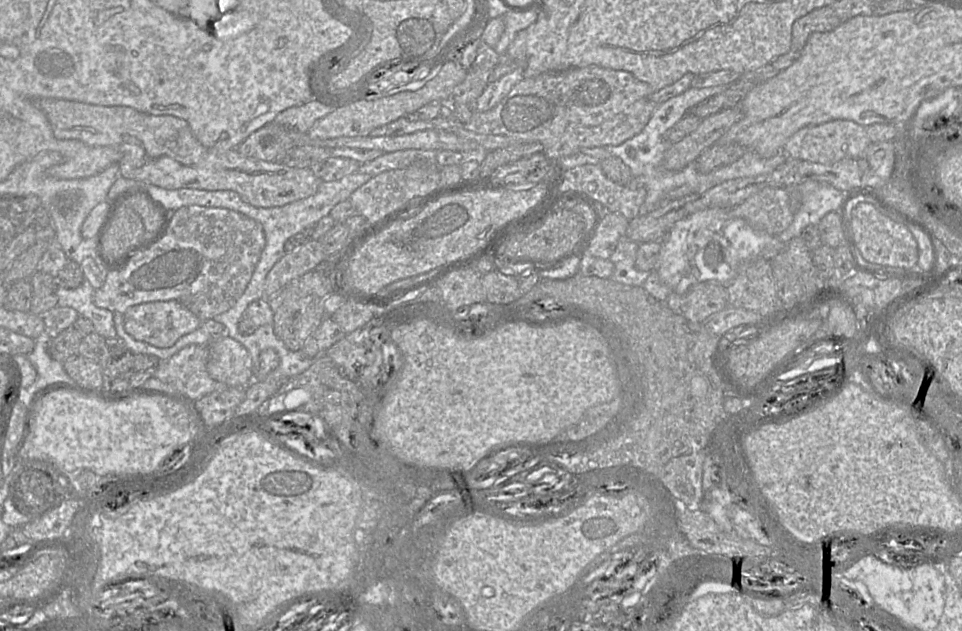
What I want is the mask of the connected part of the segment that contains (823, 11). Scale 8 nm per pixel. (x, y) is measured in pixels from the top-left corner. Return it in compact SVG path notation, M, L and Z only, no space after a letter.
M831 6L811 11L793 23L791 50L800 52L812 33L829 32L840 23L841 20Z

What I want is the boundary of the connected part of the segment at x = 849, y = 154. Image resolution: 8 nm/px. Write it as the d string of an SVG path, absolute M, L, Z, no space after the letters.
M839 119L801 128L786 142L783 147L783 154L792 159L833 164L844 158L864 158L864 150L870 143L872 142L865 126L851 120Z

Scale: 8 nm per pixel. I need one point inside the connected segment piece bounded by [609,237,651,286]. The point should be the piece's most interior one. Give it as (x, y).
(624, 256)

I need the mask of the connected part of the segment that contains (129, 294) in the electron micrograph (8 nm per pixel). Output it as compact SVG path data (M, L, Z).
M187 205L168 212L166 227L155 240L136 249L124 269L108 270L103 286L95 289L97 307L124 314L131 306L141 303L177 300L200 320L207 320L228 311L243 295L266 245L262 225L222 207Z

